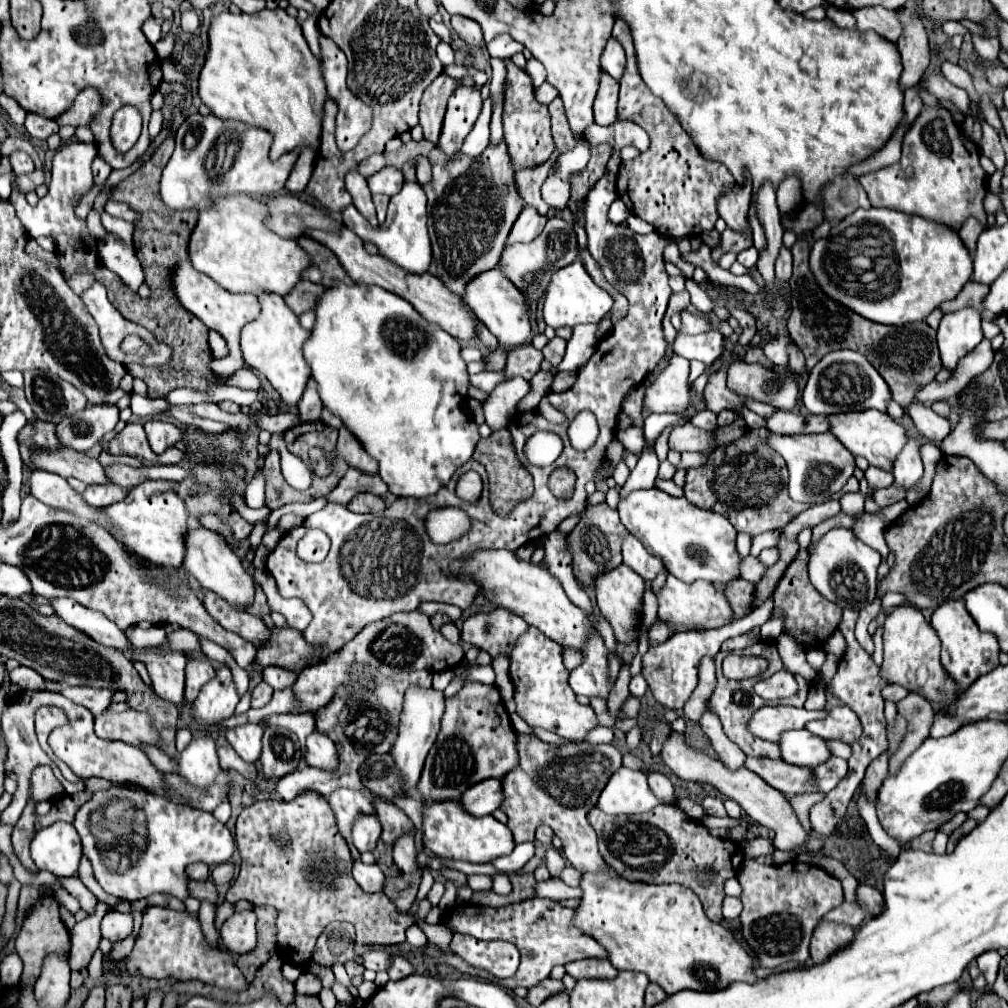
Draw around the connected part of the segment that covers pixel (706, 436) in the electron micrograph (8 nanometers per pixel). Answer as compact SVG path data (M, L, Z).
M693 423L675 425L669 433L669 449L673 451L711 451L717 447L717 439L713 431L705 431L695 427Z

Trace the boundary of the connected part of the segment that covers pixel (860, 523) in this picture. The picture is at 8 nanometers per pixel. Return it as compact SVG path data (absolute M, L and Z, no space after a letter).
M897 501L891 507L885 507L881 513L863 513L859 515L859 519L853 525L853 533L876 551L878 551L883 559L886 559L890 553L885 542L883 531L885 531L885 523L887 521L895 521L903 511L907 509L907 501Z

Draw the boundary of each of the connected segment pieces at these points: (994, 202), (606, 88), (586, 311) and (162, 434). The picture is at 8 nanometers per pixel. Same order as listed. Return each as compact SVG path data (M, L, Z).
M987 192L983 205L986 213L993 215L995 215L995 213L1002 208L1000 198L990 192Z
M601 73L601 83L593 105L597 125L611 125L613 121L617 121L617 93L619 83L611 75Z
M575 261L573 265L567 265L557 273L553 273L545 293L543 315L549 327L559 329L559 327L575 327L579 323L599 323L601 317L611 311L611 307L613 307L613 297L593 283L589 273L583 269L581 261Z
M147 421L145 433L149 439L149 445L155 453L163 453L165 449L173 447L177 441L181 441L181 429L167 423L167 421Z

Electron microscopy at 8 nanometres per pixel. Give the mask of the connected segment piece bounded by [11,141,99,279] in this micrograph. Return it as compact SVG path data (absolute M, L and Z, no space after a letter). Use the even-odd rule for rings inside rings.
M81 141L65 143L55 151L53 177L51 177L47 197L39 199L39 203L35 207L31 207L23 193L13 193L11 195L11 203L15 205L17 215L19 215L21 223L25 225L25 229L29 231L29 235L35 235L35 237L37 235L49 235L49 237L55 239L59 269L61 269L65 279L79 273L81 263L85 263L85 273L93 273L95 265L99 263L99 259L95 255L97 253L95 245L93 245L93 249L89 247L89 231L87 231L85 219L79 219L73 211L73 199L83 197L93 187L91 163L93 163L95 157L97 157L97 153L95 153L93 143L81 143Z

